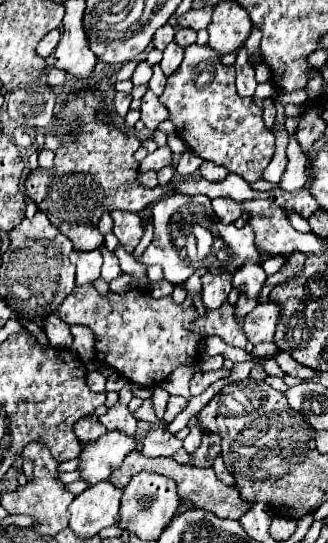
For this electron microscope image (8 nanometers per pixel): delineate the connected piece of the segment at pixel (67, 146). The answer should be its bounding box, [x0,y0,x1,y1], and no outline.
[24,93,259,251]

